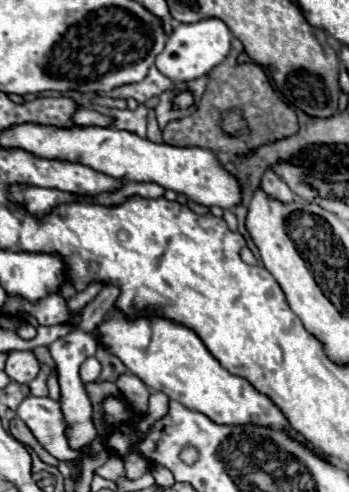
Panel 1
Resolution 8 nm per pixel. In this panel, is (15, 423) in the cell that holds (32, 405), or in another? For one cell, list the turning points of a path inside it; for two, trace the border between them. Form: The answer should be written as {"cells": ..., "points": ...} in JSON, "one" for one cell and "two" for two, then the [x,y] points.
{"cells":"two","points":[[17,417],[20,417],[26,423],[26,426],[32,430],[34,436],[40,441],[40,444],[59,461]]}

